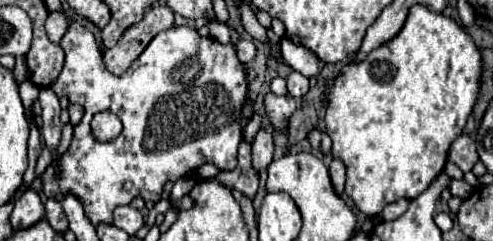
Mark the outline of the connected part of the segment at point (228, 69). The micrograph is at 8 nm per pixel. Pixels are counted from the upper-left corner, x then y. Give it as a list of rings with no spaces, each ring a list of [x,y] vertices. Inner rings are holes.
[[[72,20],[60,46],[66,52],[66,62],[58,80],[50,88],[56,96],[68,96],[70,102],[80,104],[84,108],[84,118],[74,128],[74,138],[68,152],[58,163],[52,162],[42,174],[44,192],[50,198],[58,200],[58,192],[74,192],[74,196],[82,196],[82,204],[86,204],[86,216],[90,216],[92,224],[110,224],[116,206],[130,204],[140,194],[144,200],[158,202],[166,182],[176,182],[182,176],[190,176],[202,164],[214,162],[220,170],[234,168],[236,152],[242,142],[240,118],[246,98],[246,82],[242,64],[232,44],[224,46],[212,38],[202,38],[194,28],[174,26],[156,34],[122,76],[114,76],[106,70],[102,52],[92,32]],[[102,110],[112,110],[124,124],[122,134],[108,144],[98,142],[90,130],[92,116]]]

